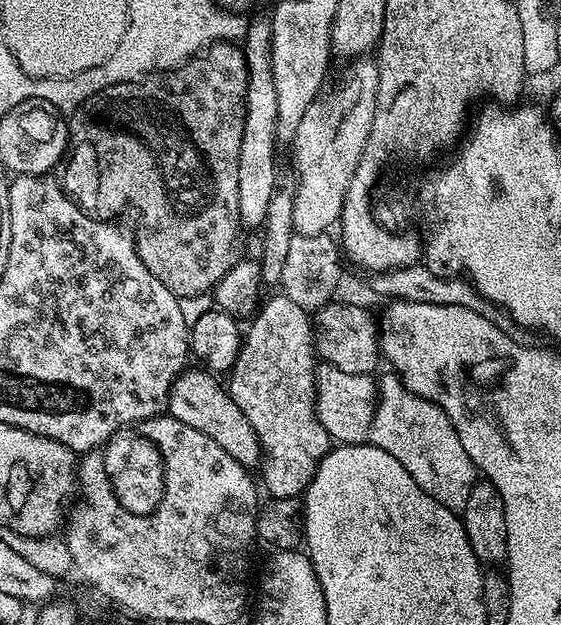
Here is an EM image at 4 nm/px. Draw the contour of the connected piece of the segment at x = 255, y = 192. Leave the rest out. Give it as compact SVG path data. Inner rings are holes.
M265 17L249 19L240 42L246 67L246 115L244 134L240 140L240 160L236 168L236 184L240 187L240 223L243 227L261 227L266 221L268 204L278 183L278 170L274 167L274 142L276 143L276 86L272 84L272 28Z

